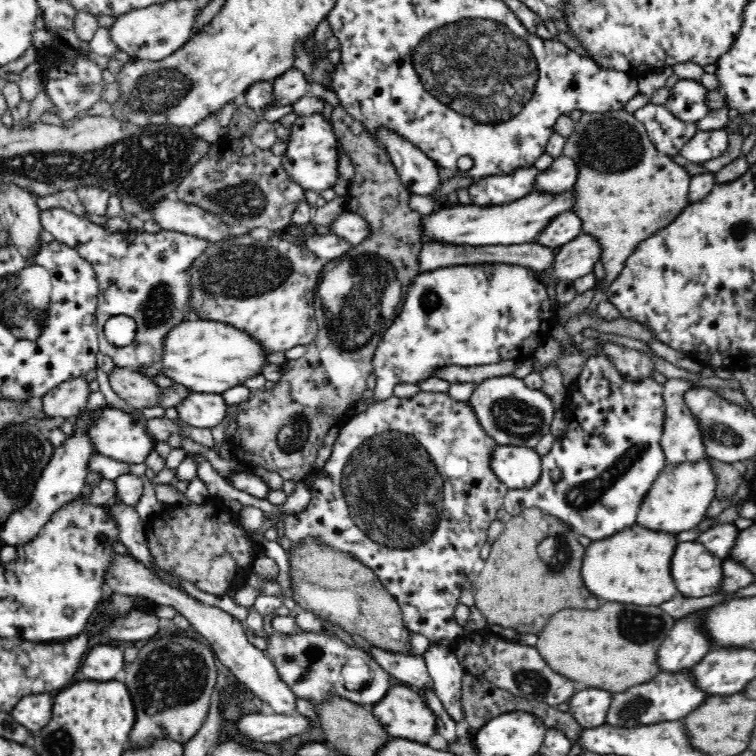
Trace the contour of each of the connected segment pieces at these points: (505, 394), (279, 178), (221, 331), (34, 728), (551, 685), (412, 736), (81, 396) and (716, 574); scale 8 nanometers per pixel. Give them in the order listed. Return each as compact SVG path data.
M512 375L483 380L474 388L469 400L486 433L498 445L525 446L534 449L550 431L556 406L542 390L532 390L521 378Z
M227 132L220 141L211 144L208 154L204 154L204 157L194 164L194 168L182 178L173 197L182 203L198 206L204 212L219 216L221 222L229 226L243 226L249 231L264 227L270 232L292 230L293 210L296 210L299 203L307 203L305 190L284 170L281 156L274 155L270 149L258 148L248 136L232 138Z
M191 318L169 331L164 338L163 374L190 392L221 395L248 378L261 374L268 364L268 351L242 330L224 322Z
M51 693L32 694L23 697L12 709L10 715L20 725L25 726L31 734L37 734L45 728L52 718L53 697L54 694Z
M486 631L464 634L456 638L449 648L458 657L465 671L483 677L497 688L507 690L512 695L556 707L559 704L568 703L576 692L574 682L556 674L538 654L536 647L505 640Z
M404 684L392 686L381 702L370 709L390 738L404 738L411 742L427 745L437 732L436 717L426 705L419 691Z
M84 376L71 378L49 390L42 398L42 410L48 418L63 416L65 419L80 414L90 398L92 390Z
M700 541L680 542L672 558L672 578L683 596L698 598L720 592L721 558L713 555Z

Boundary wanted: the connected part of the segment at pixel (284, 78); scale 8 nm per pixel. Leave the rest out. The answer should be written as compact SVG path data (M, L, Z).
M292 67L272 81L272 102L270 102L268 106L281 107L290 104L293 105L295 102L298 102L302 96L309 94L306 88L308 88L306 76L304 76L302 71Z

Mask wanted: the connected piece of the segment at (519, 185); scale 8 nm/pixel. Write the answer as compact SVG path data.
M534 166L520 167L508 174L482 177L467 189L473 205L500 206L515 202L535 190L539 170Z

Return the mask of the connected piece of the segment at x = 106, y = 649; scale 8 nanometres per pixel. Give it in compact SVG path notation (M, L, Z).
M94 646L78 672L78 678L90 682L108 682L116 679L116 674L124 668L124 653L114 646Z

